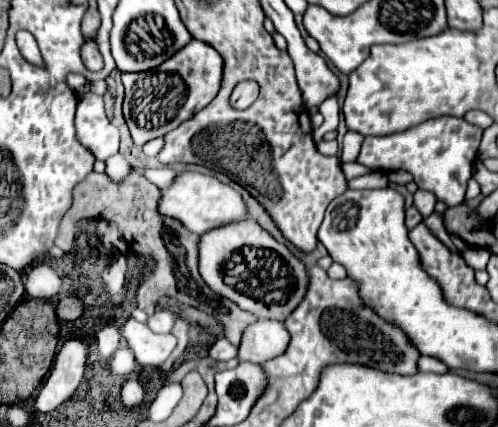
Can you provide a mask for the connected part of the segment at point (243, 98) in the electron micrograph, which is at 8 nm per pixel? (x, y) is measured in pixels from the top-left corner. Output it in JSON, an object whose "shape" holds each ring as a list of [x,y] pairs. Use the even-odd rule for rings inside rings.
{"shape":[[[240,81],[234,87],[232,95],[230,95],[230,105],[234,109],[246,109],[246,107],[250,107],[256,101],[258,91],[260,91],[260,87],[258,87],[256,81]]]}

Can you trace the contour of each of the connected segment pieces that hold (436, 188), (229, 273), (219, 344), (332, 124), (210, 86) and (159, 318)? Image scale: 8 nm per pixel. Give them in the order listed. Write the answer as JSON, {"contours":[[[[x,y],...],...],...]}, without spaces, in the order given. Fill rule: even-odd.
{"contours":[[[[436,117],[402,133],[388,137],[366,137],[356,163],[380,171],[404,169],[412,173],[414,183],[420,189],[432,191],[436,199],[444,201],[448,207],[454,207],[464,201],[466,181],[472,177],[470,167],[476,159],[480,137],[482,129],[476,125],[470,125],[458,117]]],[[[254,219],[232,221],[230,225],[220,225],[218,229],[206,231],[198,243],[198,271],[200,271],[202,279],[206,281],[206,285],[210,285],[210,289],[214,289],[214,293],[234,301],[240,309],[244,309],[260,319],[284,321],[302,301],[306,287],[308,287],[306,269],[298,261],[298,257],[292,255],[282,243],[272,239]]],[[[224,337],[222,339],[218,339],[216,343],[212,343],[210,345],[210,349],[208,349],[208,355],[212,357],[212,359],[218,359],[218,361],[228,361],[228,359],[234,359],[236,357],[236,347],[230,343],[230,341],[226,341]]],[[[330,97],[330,99],[326,99],[326,101],[320,105],[320,113],[322,113],[322,117],[324,117],[324,123],[314,131],[314,139],[316,139],[316,141],[320,141],[326,131],[332,131],[332,129],[338,127],[338,111],[340,111],[340,107],[338,107],[336,97]]],[[[192,39],[184,49],[174,53],[154,71],[124,73],[122,83],[126,87],[124,119],[130,127],[130,135],[136,145],[144,145],[154,137],[162,137],[194,113],[204,109],[220,91],[222,81],[222,57],[204,41]]],[[[160,309],[160,311],[156,311],[154,315],[150,315],[146,319],[146,325],[154,333],[170,333],[172,325],[174,325],[174,315],[170,311],[166,311],[166,309]]]]}

